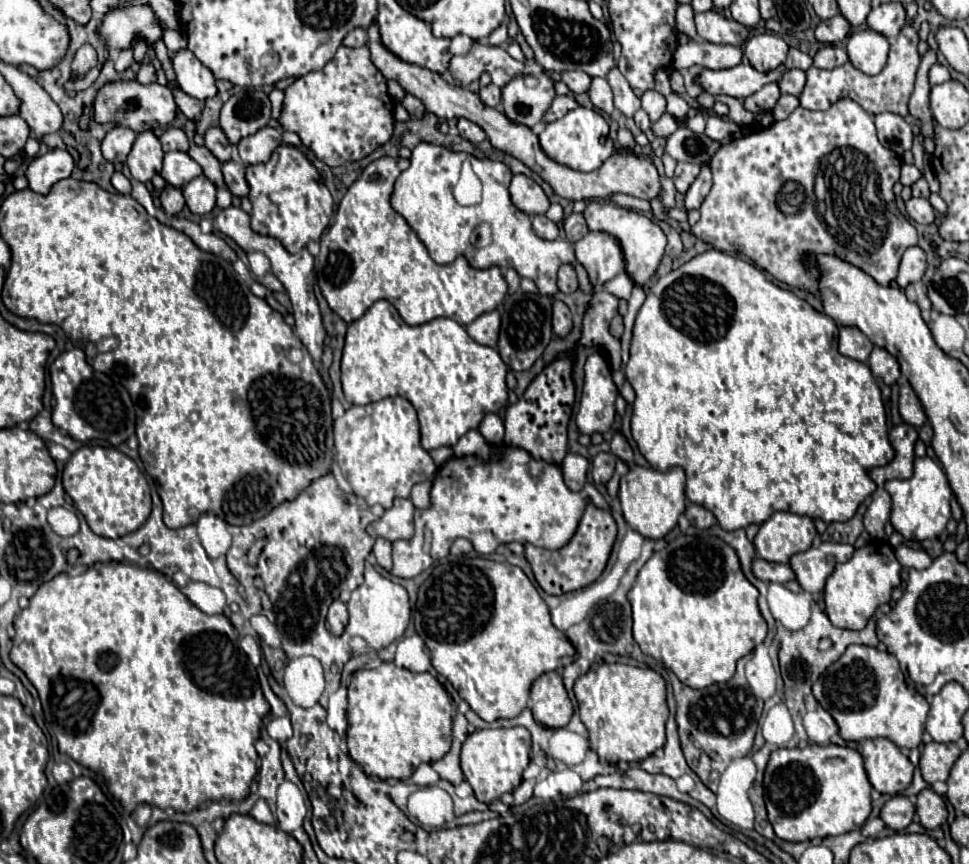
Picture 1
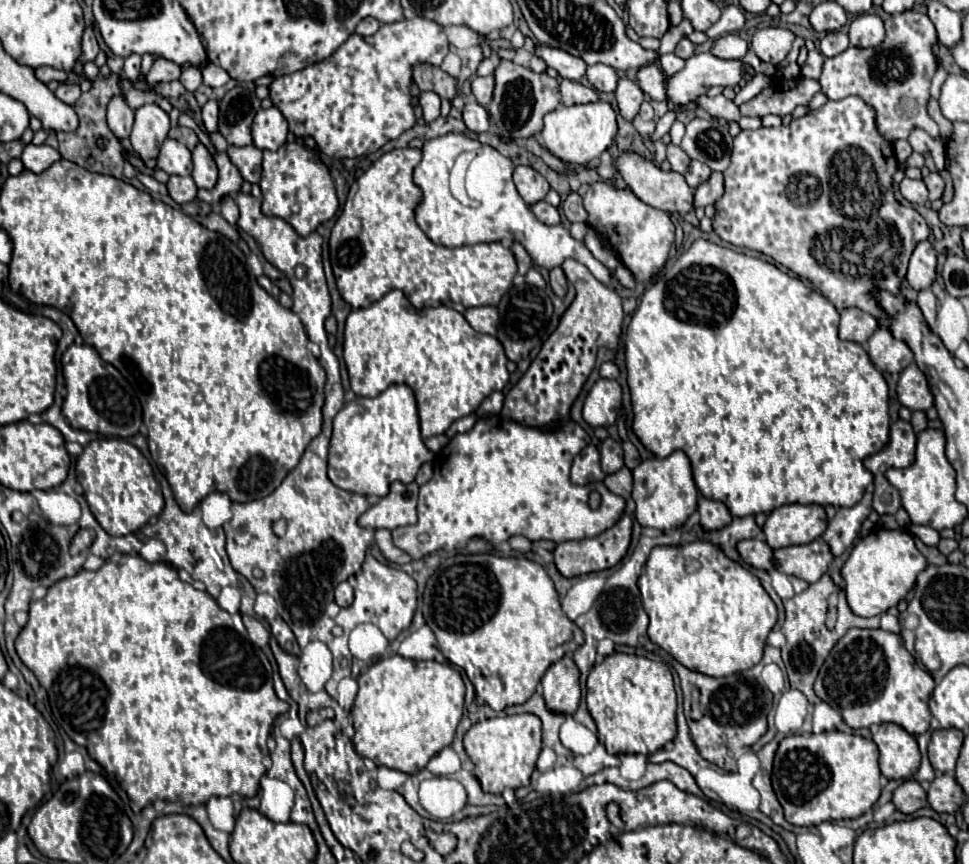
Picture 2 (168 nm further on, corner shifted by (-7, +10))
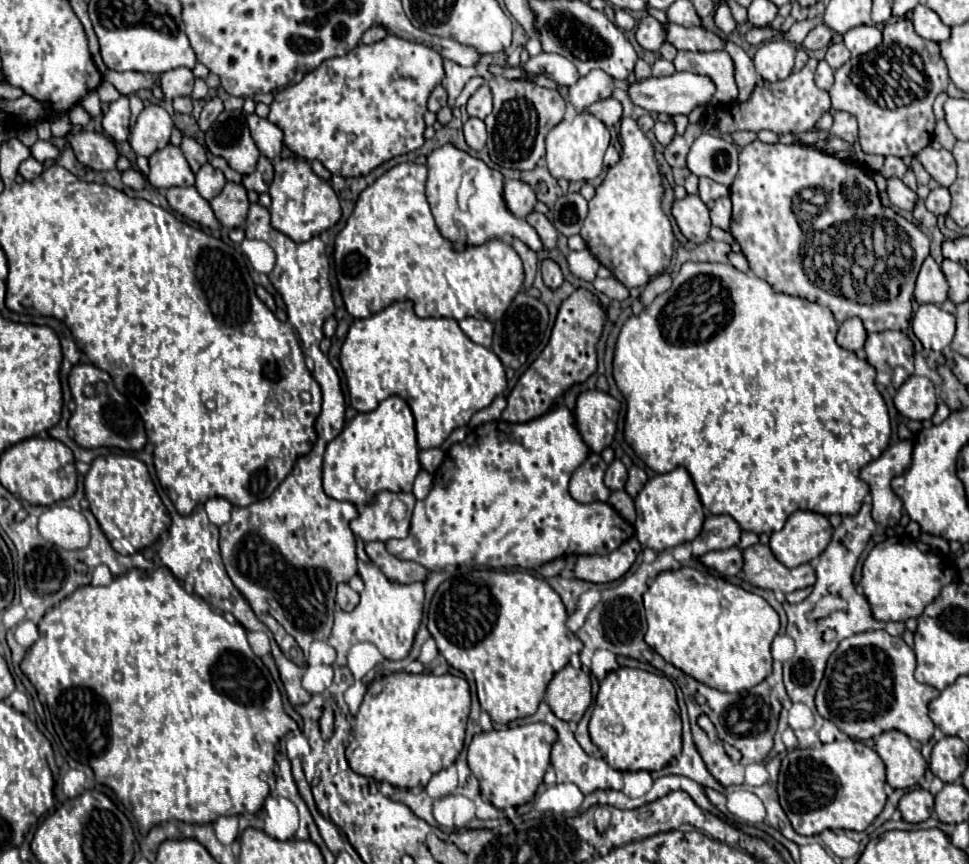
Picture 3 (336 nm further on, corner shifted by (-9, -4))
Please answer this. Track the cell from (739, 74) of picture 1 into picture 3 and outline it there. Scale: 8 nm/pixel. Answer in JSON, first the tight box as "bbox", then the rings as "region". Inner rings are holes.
{"bbox":[628,72,716,116],"region":[[[676,72],[672,76],[664,76],[664,78],[650,78],[644,82],[634,82],[628,88],[630,98],[634,100],[634,104],[642,106],[648,112],[666,112],[666,114],[684,114],[688,116],[696,106],[708,106],[712,96],[716,92],[716,84],[712,84],[710,76],[702,76],[702,74],[692,74],[692,72]]]}

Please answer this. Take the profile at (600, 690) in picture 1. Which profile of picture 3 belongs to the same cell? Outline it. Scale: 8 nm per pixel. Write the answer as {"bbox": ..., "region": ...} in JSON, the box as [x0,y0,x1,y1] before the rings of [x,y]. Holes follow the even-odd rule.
{"bbox":[590,667,682,770],"region":[[[620,667],[610,672],[600,682],[590,718],[590,738],[614,770],[662,770],[682,750],[682,724],[674,684],[666,676],[638,668]]]}

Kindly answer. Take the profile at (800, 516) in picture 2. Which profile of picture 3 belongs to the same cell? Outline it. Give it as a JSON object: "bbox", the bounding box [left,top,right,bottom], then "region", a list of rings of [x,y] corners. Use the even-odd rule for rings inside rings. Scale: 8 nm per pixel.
{"bbox":[770,510,832,568],"region":[[[798,510],[782,530],[772,532],[770,548],[774,556],[788,568],[806,564],[820,556],[832,538],[832,526],[826,516]]]}

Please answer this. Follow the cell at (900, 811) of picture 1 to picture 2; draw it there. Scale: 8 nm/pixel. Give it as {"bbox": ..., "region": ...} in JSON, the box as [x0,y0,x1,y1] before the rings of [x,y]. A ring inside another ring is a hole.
{"bbox":[892,780,928,814],"region":[[[906,780],[902,782],[896,790],[894,790],[894,798],[892,798],[896,810],[900,810],[902,814],[914,814],[918,808],[928,806],[926,800],[926,792],[920,786],[920,782],[916,780]]]}

